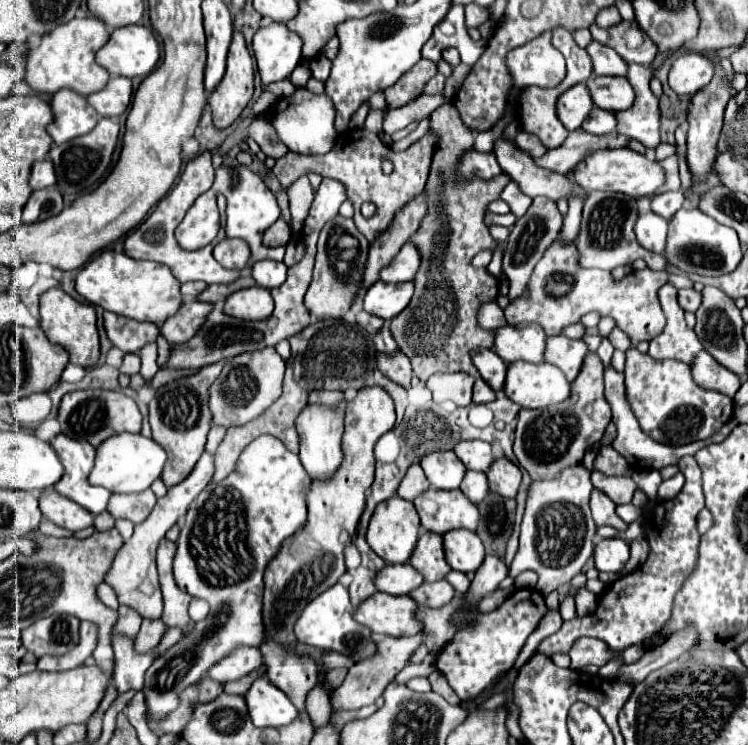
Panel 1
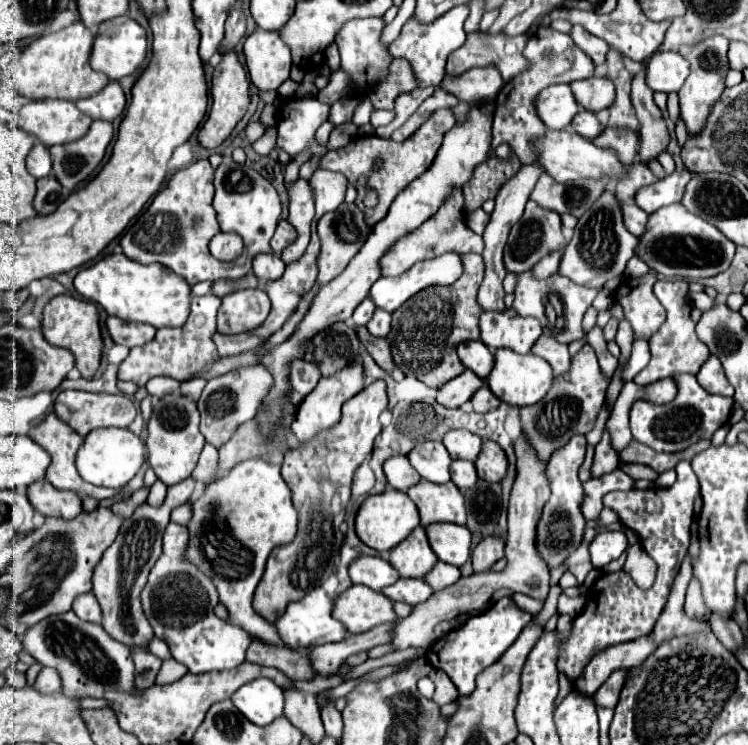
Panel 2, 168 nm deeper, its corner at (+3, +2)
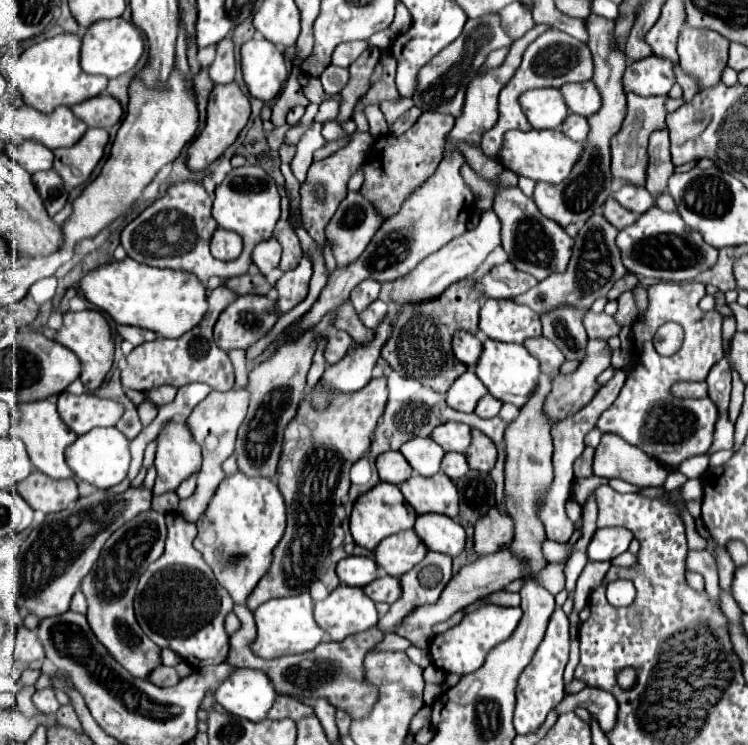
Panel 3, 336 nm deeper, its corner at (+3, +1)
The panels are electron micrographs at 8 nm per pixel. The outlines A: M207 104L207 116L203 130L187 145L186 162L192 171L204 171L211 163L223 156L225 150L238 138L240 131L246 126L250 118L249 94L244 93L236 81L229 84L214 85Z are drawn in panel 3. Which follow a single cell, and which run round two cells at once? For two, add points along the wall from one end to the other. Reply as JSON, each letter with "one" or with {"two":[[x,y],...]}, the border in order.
{"A":"one"}

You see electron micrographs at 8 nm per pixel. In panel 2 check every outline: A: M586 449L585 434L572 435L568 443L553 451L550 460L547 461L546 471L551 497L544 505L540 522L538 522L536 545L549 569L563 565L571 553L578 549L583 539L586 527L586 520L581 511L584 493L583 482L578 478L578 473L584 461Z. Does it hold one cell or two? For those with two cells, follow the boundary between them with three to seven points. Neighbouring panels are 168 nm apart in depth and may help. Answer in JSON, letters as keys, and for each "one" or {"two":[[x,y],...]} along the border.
{"A":"one"}

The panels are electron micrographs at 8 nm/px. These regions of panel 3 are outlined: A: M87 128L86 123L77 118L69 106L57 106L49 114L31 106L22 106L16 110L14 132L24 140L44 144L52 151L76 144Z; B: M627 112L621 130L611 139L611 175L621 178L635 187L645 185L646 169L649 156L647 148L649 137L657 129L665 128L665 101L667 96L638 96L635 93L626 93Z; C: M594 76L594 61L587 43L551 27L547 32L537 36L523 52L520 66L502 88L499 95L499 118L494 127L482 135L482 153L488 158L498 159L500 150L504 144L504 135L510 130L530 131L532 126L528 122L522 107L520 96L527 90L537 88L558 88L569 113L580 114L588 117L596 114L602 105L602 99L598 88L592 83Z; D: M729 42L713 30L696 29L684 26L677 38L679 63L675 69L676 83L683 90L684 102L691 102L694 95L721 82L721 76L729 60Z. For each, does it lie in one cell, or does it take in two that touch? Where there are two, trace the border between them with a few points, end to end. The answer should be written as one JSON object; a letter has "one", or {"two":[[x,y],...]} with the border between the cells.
{"A":"one","B":"one","C":{"two":[[590,80],[565,83],[559,89]]},"D":{"two":[[677,66],[696,82],[696,87],[699,90]]}}

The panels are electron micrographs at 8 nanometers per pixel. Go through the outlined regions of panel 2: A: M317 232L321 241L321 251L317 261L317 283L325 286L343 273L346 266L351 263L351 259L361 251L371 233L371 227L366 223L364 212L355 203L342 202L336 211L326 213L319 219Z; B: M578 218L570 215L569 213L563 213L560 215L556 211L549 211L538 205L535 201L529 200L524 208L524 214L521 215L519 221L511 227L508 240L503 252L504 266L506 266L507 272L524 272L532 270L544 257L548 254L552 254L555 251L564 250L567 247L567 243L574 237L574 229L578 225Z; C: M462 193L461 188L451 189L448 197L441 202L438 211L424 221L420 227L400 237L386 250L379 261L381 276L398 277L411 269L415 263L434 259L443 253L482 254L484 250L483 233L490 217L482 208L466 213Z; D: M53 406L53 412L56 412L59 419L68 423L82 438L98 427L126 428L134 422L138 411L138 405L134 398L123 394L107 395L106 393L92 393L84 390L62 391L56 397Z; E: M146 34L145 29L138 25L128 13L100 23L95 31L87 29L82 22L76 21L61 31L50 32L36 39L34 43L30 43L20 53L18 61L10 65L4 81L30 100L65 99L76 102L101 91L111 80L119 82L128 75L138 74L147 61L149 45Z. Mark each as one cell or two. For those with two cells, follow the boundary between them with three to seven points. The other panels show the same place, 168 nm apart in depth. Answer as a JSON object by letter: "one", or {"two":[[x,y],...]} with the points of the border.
{"A":"one","B":{"two":[[561,215],[559,217],[561,221],[561,234],[567,242]]},"C":{"two":[[466,213],[464,217],[466,225],[482,236]]},"D":"one","E":{"two":[[94,31],[88,63],[110,80]]}}

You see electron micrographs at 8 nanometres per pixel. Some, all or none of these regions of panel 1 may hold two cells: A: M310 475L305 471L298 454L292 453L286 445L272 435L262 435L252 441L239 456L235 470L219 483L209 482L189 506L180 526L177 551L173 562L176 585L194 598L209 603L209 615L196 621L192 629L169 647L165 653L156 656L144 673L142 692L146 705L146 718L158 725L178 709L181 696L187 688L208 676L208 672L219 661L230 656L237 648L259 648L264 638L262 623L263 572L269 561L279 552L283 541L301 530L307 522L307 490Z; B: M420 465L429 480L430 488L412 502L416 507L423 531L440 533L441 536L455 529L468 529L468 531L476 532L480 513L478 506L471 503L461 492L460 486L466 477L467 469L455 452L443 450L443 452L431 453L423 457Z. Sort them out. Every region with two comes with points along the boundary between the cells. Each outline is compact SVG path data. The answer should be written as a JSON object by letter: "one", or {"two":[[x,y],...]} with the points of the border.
{"A":"one","B":{"two":[[430,488],[445,489],[459,488]]}}

